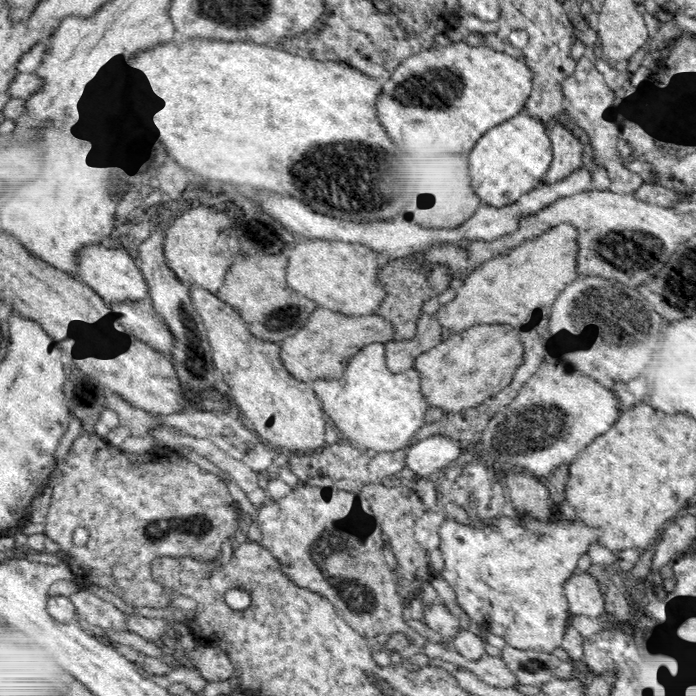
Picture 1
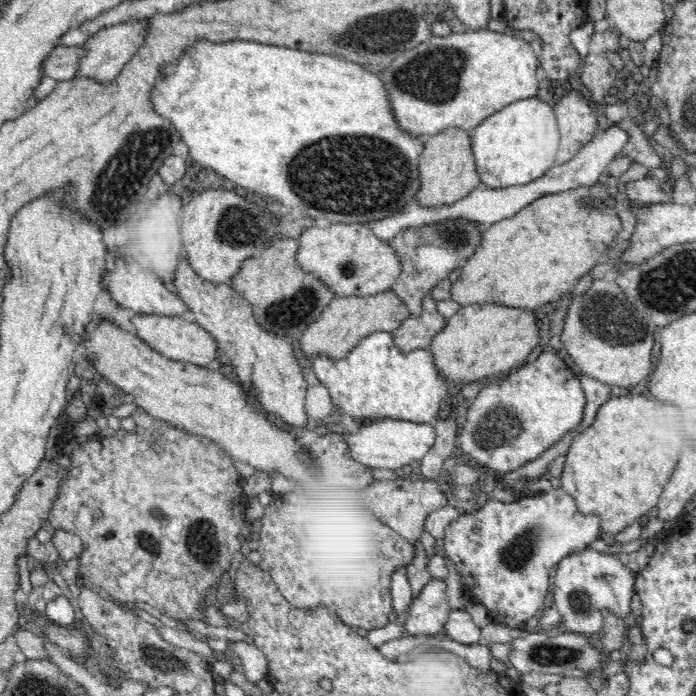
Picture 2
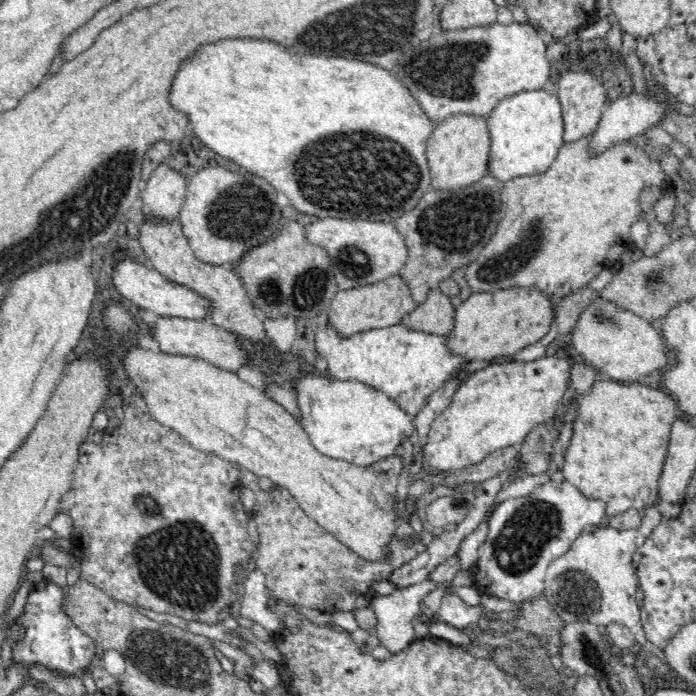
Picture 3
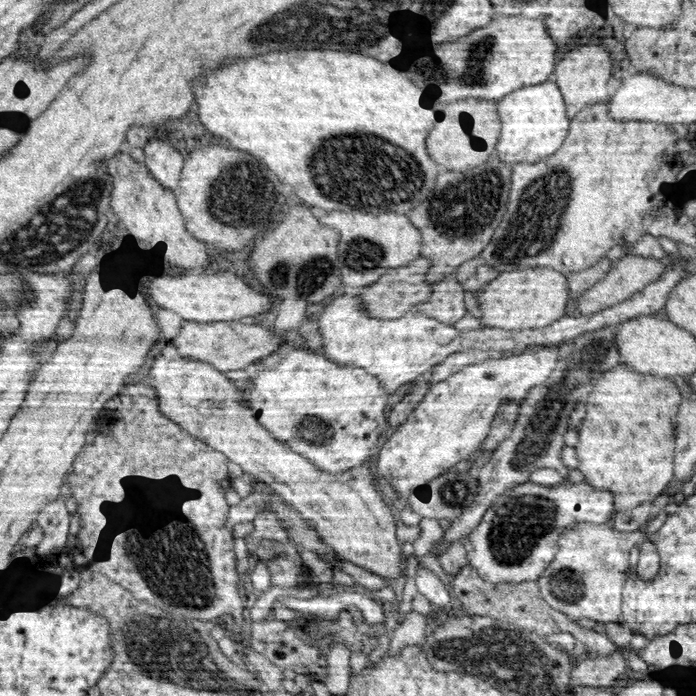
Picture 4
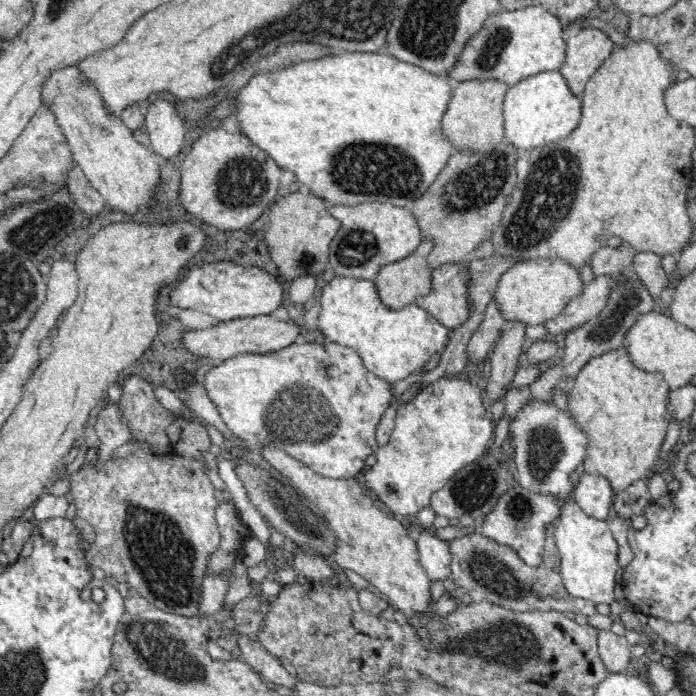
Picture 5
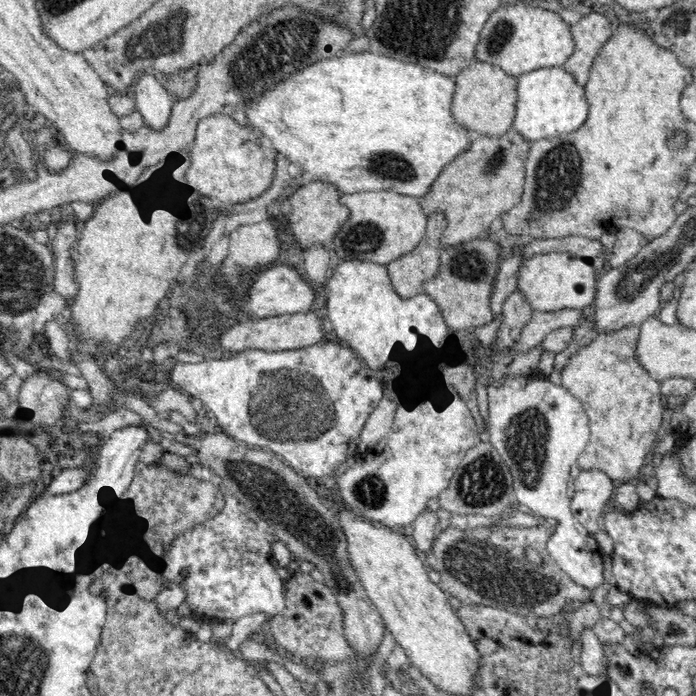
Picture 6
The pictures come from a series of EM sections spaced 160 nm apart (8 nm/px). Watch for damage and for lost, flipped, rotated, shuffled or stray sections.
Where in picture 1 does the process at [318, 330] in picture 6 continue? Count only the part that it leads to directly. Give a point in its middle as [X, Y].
[142, 320]

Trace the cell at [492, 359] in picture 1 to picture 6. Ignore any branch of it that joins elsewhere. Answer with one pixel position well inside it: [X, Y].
[556, 282]

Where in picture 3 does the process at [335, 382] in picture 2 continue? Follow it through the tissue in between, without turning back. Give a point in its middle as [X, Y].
[410, 367]

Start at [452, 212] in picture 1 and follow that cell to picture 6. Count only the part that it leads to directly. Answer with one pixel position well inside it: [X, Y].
[484, 101]

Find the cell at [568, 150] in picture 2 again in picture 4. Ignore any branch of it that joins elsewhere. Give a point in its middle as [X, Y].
[583, 74]

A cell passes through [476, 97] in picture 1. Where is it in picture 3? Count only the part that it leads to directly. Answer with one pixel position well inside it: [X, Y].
[467, 71]

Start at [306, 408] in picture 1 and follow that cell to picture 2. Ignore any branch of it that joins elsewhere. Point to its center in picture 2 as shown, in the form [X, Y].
[265, 364]

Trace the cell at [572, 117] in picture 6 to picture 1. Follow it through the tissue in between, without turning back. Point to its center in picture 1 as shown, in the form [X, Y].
[509, 161]

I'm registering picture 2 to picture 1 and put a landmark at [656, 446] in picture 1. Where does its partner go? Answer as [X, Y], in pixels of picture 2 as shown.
[648, 452]

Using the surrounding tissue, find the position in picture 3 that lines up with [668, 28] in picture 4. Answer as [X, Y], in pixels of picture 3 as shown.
[666, 26]

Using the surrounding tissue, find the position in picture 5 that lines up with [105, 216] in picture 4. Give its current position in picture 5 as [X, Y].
[105, 214]

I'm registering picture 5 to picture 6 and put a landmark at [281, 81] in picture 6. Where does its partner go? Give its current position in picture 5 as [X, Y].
[292, 75]

